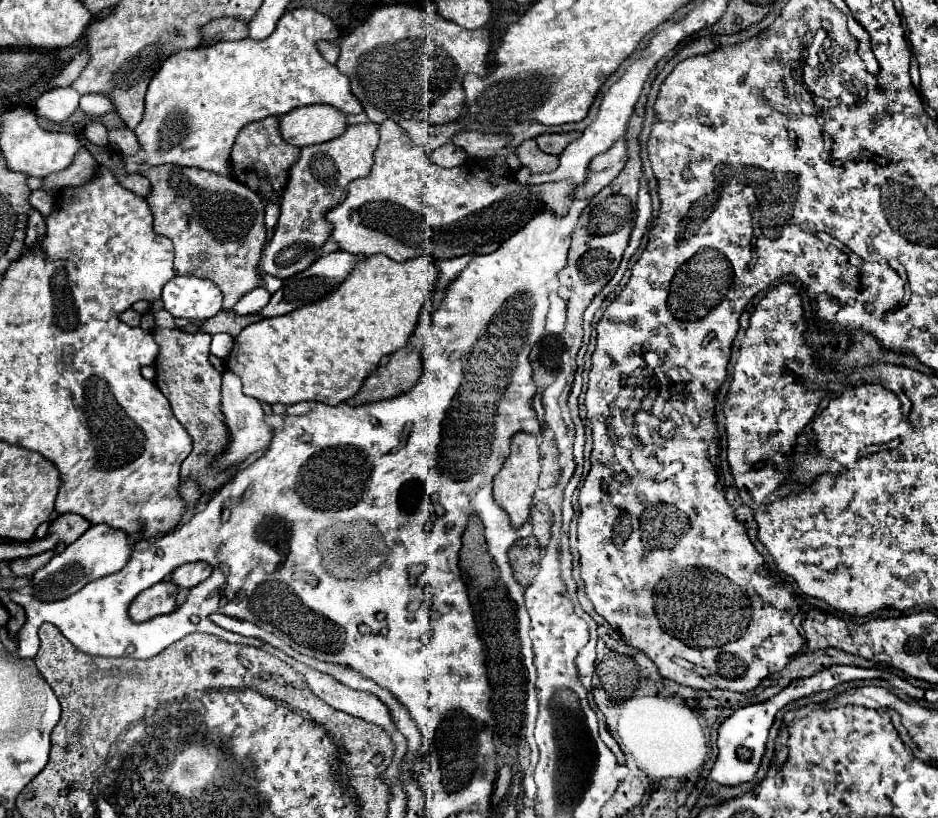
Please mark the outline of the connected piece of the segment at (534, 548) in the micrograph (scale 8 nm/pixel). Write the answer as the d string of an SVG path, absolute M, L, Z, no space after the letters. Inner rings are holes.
M534 536L516 540L516 544L510 546L508 550L510 566L514 570L514 578L522 586L530 586L534 576L538 574L538 564L540 564L540 546Z

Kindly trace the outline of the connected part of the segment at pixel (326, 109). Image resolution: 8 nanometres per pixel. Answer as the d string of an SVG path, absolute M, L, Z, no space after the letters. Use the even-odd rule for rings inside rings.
M314 104L302 106L282 116L280 132L290 144L304 148L310 144L322 144L346 132L346 114L334 106Z

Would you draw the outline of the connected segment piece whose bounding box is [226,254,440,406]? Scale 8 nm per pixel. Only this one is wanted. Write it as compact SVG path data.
M384 254L366 258L354 268L348 280L324 300L284 316L260 320L242 330L236 338L236 346L232 348L232 358L226 360L226 366L240 376L244 392L260 402L296 404L302 400L314 400L326 402L330 406L340 404L358 392L362 380L368 376L372 366L380 362L382 356L396 352L408 342L420 318L420 308L436 290L438 278L440 272L434 264L430 264L428 256L416 256L406 262L390 260Z

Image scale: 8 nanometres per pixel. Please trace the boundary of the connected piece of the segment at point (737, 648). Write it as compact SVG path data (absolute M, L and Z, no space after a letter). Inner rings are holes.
M592 412L590 414L592 432L594 432L592 434L594 448L592 448L592 456L590 456L592 470L588 472L588 476L584 480L584 486L580 490L580 510L582 512L580 512L580 520L578 520L578 554L580 554L582 578L584 578L584 584L586 584L586 596L592 600L596 612L612 628L616 628L622 634L624 642L628 646L636 648L636 650L642 650L658 666L658 670L660 670L660 674L664 678L670 678L670 680L674 680L678 684L684 684L684 686L690 686L690 688L700 688L700 690L714 690L714 688L734 690L734 692L750 692L750 690L754 690L760 684L760 680L764 680L768 674L780 672L794 658L792 654L802 650L804 638L790 624L790 618L796 616L798 602L790 594L788 588L778 588L778 586L772 584L770 578L766 578L766 576L762 576L758 572L752 572L756 568L756 548L754 548L754 544L748 538L746 526L736 520L736 514L734 514L732 506L724 498L724 489L726 488L723 484L718 484L720 478L718 478L718 472L716 472L716 466L708 458L708 436L702 438L702 440L694 440L696 442L694 448L698 448L698 452L694 452L694 456L682 456L682 466L684 468L676 476L672 476L668 480L662 480L662 482L638 480L638 478L634 478L634 482L628 482L628 478L624 480L624 476L616 476L616 474L620 474L618 472L620 464L612 456L612 442L596 442L596 426L600 424L600 428L604 430L602 424L606 424L606 422L596 422L594 416L596 414ZM606 476L614 478L614 486L608 484Z

